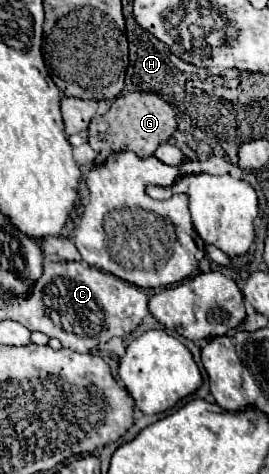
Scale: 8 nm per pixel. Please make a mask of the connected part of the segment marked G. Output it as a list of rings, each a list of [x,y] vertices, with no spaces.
[[[126,93],[112,103],[110,111],[106,111],[104,115],[96,115],[90,121],[88,143],[100,155],[130,149],[138,151],[140,157],[148,157],[174,131],[176,131],[176,113],[164,99],[160,99],[154,93]]]

